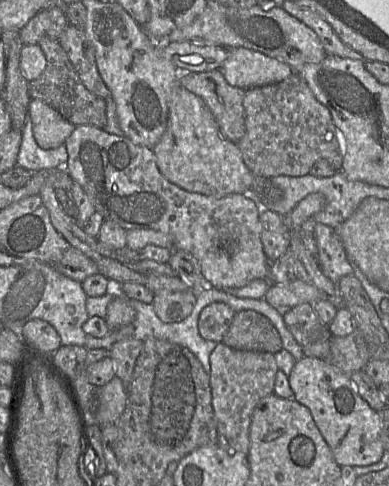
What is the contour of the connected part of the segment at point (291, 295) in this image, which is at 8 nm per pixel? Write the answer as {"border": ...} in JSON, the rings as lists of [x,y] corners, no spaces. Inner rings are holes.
{"border":[[[298,279],[271,284],[263,298],[282,315],[297,305],[308,303],[313,306],[316,301],[324,299],[316,287]]]}

